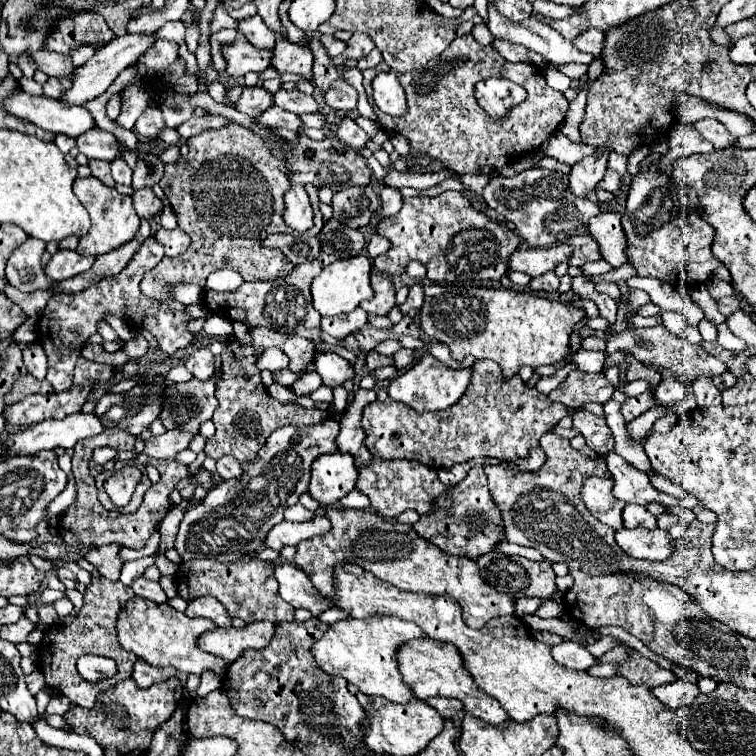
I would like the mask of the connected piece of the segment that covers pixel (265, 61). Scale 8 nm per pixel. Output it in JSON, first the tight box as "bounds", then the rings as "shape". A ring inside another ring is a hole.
{"bounds":[222,37,272,77],"shape":[[[244,37],[236,39],[228,47],[222,47],[226,59],[226,73],[230,77],[244,77],[246,73],[262,73],[272,59],[272,51],[256,49]]]}

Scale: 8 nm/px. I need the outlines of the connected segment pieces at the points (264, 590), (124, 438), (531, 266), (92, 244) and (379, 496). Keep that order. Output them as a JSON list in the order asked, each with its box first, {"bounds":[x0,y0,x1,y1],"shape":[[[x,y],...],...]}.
[{"bounds":[176,553,294,623],"shape":[[[256,553],[244,555],[244,559],[238,559],[236,563],[218,563],[218,561],[192,561],[182,565],[180,573],[176,575],[178,583],[178,595],[184,601],[212,595],[216,597],[232,615],[239,617],[246,623],[254,621],[292,621],[294,609],[288,607],[278,595],[278,583],[274,579],[274,565],[270,561],[260,561]]]},{"bounds":[58,429,188,549],"shape":[[[104,429],[100,435],[84,439],[80,443],[76,443],[74,447],[74,457],[72,457],[72,473],[76,477],[76,485],[78,485],[78,497],[76,501],[70,505],[70,509],[66,513],[62,513],[60,517],[60,525],[58,525],[58,533],[62,539],[66,539],[70,545],[108,545],[108,543],[122,543],[124,547],[130,549],[142,549],[152,533],[152,529],[156,527],[156,523],[160,519],[164,519],[164,515],[168,513],[168,509],[172,507],[172,503],[168,501],[168,493],[178,485],[178,481],[182,481],[184,477],[188,477],[186,465],[168,459],[168,461],[160,461],[160,481],[154,483],[150,487],[150,491],[146,491],[144,495],[144,503],[138,507],[136,513],[132,515],[124,515],[124,513],[112,513],[106,511],[97,499],[97,488],[95,486],[94,477],[90,475],[88,469],[88,461],[92,457],[92,451],[96,447],[118,447],[120,451],[132,449],[134,447],[134,437],[128,435],[126,431],[112,431],[112,429]]]},{"bounds":[508,245,572,277],"shape":[[[552,245],[552,247],[536,247],[536,249],[516,249],[508,259],[510,271],[520,271],[530,277],[544,275],[552,271],[558,263],[566,261],[572,255],[572,247],[568,245]]]},{"bounds":[74,177,140,257],"shape":[[[96,177],[76,179],[74,181],[74,193],[80,199],[80,203],[86,207],[86,211],[90,213],[90,219],[92,219],[90,233],[84,235],[78,243],[76,251],[80,255],[98,257],[98,255],[104,255],[104,253],[110,253],[110,251],[122,247],[124,243],[128,243],[136,237],[138,227],[140,227],[140,217],[136,215],[130,197],[120,195],[116,189],[110,189],[110,187],[102,185]]]},{"bounds":[356,459,448,517],"shape":[[[372,459],[370,465],[362,467],[358,471],[358,483],[356,489],[368,495],[370,505],[382,515],[382,517],[396,517],[406,509],[414,509],[420,515],[426,515],[434,509],[434,497],[448,491],[446,485],[440,483],[436,469],[426,467],[418,461],[384,461],[384,459]]]}]

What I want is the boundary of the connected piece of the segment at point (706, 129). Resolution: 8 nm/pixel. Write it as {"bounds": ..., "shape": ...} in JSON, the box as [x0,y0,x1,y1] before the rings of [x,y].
{"bounds":[694,119,736,149],"shape":[[[702,119],[698,123],[694,123],[694,127],[702,133],[704,139],[708,139],[716,149],[726,149],[726,147],[734,147],[736,137],[718,121],[718,119]]]}

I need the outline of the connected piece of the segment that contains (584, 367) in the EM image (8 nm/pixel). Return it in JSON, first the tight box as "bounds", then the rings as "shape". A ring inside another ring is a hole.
{"bounds":[570,349,606,373],"shape":[[[580,349],[570,355],[570,365],[574,365],[578,371],[584,371],[584,373],[598,373],[604,367],[604,363],[606,363],[604,351]]]}

